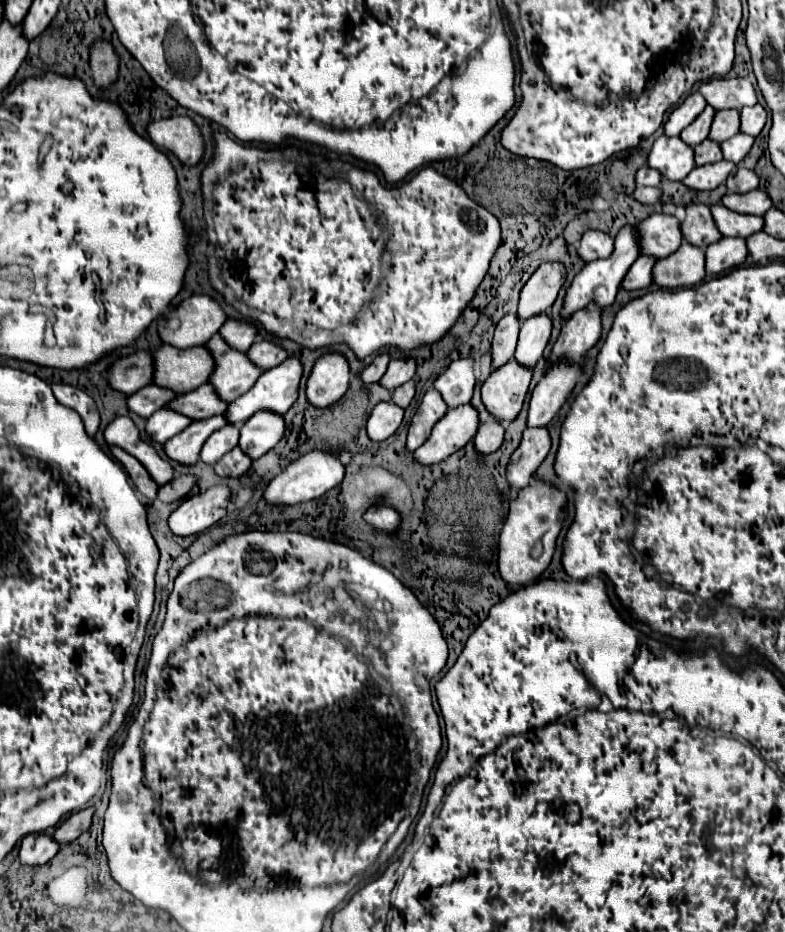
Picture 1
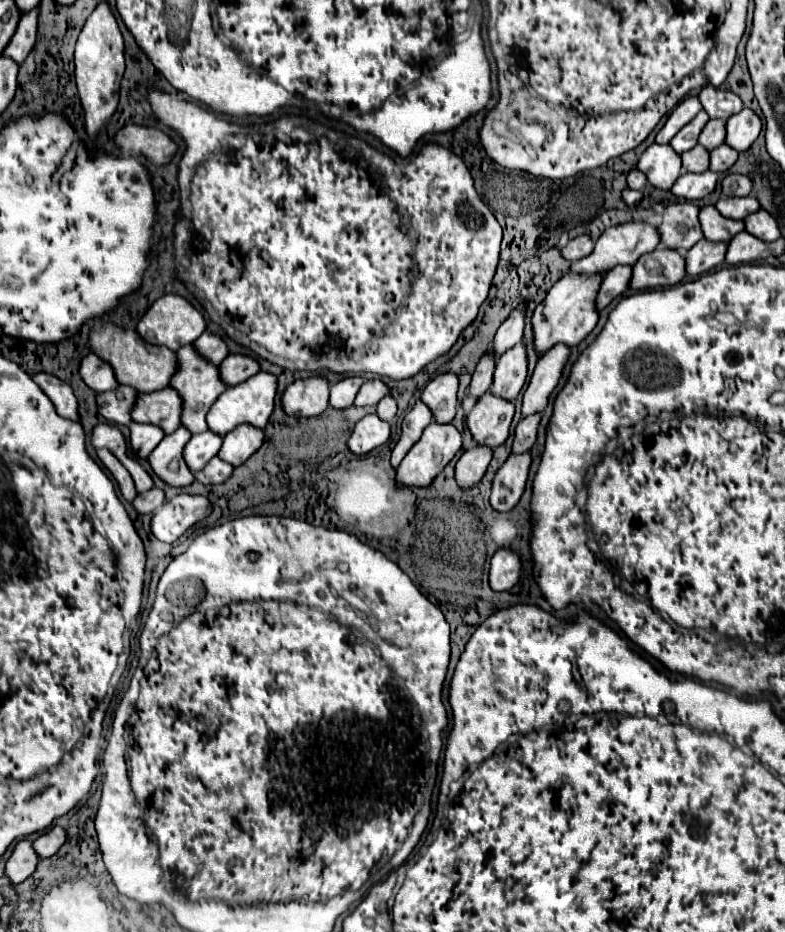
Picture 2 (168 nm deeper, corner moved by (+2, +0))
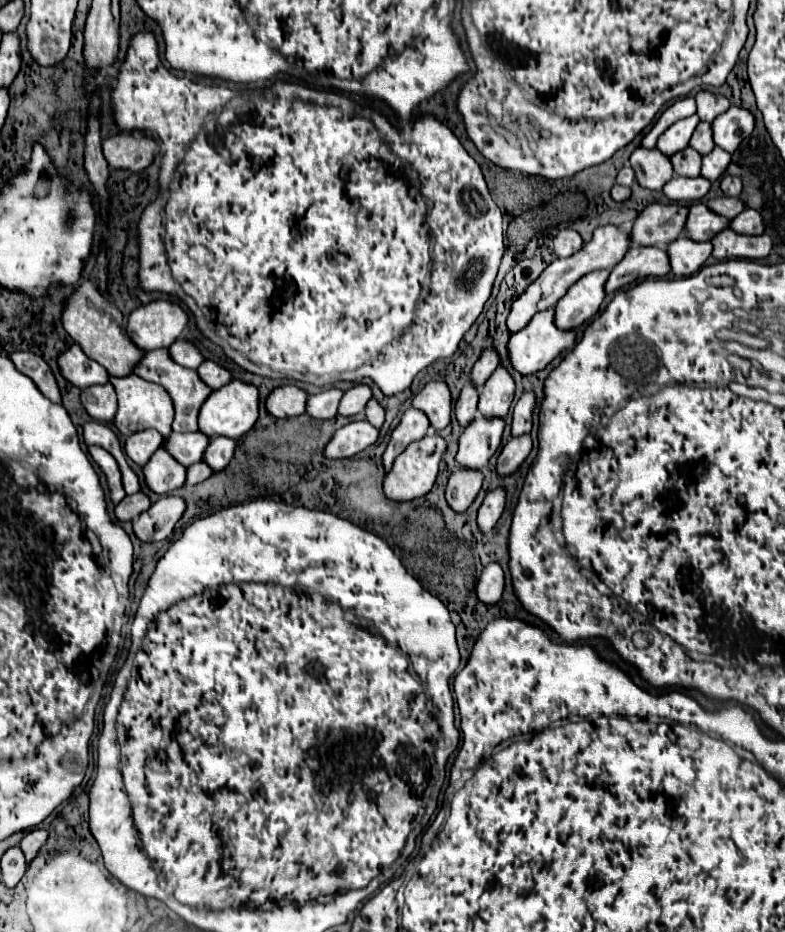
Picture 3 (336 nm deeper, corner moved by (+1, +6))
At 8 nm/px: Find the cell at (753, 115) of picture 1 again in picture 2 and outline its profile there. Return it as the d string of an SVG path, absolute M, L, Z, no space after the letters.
M743 108L741 112L733 114L727 120L727 138L725 138L725 142L729 146L737 148L739 152L743 152L757 140L759 132L761 132L761 118L751 108Z

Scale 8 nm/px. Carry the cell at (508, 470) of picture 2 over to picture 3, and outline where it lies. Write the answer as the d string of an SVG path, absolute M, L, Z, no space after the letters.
M502 488L492 490L484 498L484 502L482 502L480 510L478 510L478 528L480 528L482 534L490 534L494 530L498 518L502 516L504 504L506 504L506 494L504 494Z

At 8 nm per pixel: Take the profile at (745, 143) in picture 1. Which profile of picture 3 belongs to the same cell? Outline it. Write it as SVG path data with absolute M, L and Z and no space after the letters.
M714 148L710 154L702 156L702 172L700 172L700 176L714 182L726 172L728 164L730 164L730 154L724 152L722 148Z

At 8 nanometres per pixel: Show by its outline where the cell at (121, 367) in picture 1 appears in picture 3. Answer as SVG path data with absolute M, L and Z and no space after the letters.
M72 344L68 350L64 350L58 356L58 368L60 368L60 374L76 388L106 384L110 378L106 370L102 370L102 366L86 358L86 354L78 344Z

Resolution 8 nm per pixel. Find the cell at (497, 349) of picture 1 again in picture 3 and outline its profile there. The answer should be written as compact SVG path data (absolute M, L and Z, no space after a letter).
M468 384L466 388L462 388L462 392L456 400L456 408L454 408L456 420L462 428L466 428L478 416L476 404L478 404L478 390L474 390L474 386Z

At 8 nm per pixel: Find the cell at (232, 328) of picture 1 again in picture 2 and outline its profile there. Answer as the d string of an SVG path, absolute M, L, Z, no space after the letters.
M213 332L201 334L195 342L195 348L201 350L201 356L205 356L205 360L213 360L213 364L221 364L229 356L227 342Z

